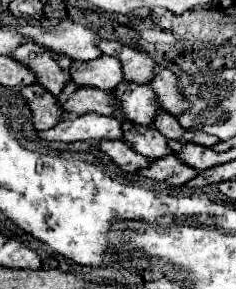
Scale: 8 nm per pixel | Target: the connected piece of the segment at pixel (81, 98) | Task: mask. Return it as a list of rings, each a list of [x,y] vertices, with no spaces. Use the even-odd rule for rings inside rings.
[[[67,83],[63,87],[63,93],[57,97],[59,107],[65,113],[75,113],[75,115],[85,115],[85,113],[99,113],[99,115],[119,115],[119,105],[111,97],[109,91],[101,89],[89,89],[89,87],[79,87],[73,83]]]

